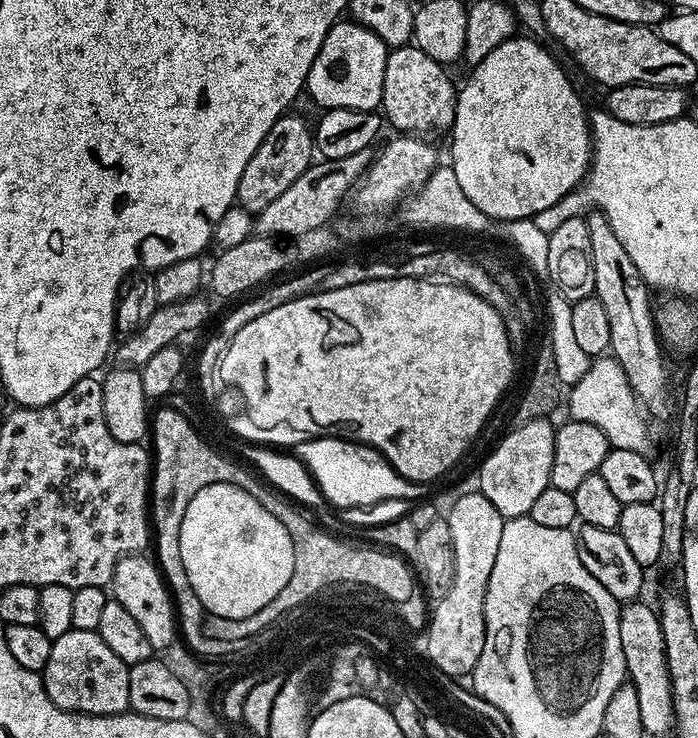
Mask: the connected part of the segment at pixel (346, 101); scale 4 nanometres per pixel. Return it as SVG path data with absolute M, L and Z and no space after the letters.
M341 18L332 25L332 29L326 34L314 62L310 66L310 74L306 81L307 95L312 95L316 104L321 104L321 109L345 108L346 110L366 110L367 112L377 111L381 107L382 82L386 74L386 58L389 48L366 26L357 24L351 18Z

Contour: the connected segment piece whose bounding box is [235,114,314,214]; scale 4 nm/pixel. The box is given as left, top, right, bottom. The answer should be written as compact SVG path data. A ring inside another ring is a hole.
M285 114L262 138L262 146L254 150L254 158L246 162L246 170L242 170L242 178L238 178L238 190L235 203L253 214L266 210L274 198L279 198L290 185L295 182L314 160L314 132L300 116Z

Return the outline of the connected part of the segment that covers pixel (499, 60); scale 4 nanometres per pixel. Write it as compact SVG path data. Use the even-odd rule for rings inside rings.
M517 34L510 37L506 42L494 46L482 62L478 62L471 69L472 72L456 94L456 117L450 129L452 136L452 160L450 167L454 170L454 178L458 178L458 186L462 186L462 194L478 206L482 214L486 214L493 221L507 222L510 220L527 220L534 218L542 210L554 206L566 194L576 187L579 187L584 177L588 174L588 169L592 162L592 131L590 129L590 112L584 109L584 104L580 101L580 96L576 93L576 88L572 85L570 77L564 73L564 68L544 49L545 45L540 40L528 34Z

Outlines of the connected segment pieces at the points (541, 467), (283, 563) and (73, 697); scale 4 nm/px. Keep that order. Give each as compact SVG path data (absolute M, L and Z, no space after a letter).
M548 418L538 420L525 420L516 428L488 457L484 460L484 465L480 468L480 484L478 491L486 498L490 498L490 502L494 502L494 510L498 510L505 518L513 516L527 516L530 506L534 506L538 494L542 494L542 490L550 487L552 479L550 478L550 470L554 466L554 440L556 438L556 428L553 421Z
M211 484L190 498L186 518L182 518L180 549L186 578L190 578L190 586L194 586L194 594L198 594L205 613L213 617L242 619L257 614L281 593L294 573L294 542L286 526L282 526L266 506L246 494L246 490L233 484Z
M72 627L66 634L62 634L62 638L52 641L50 662L46 662L42 679L50 702L54 702L54 706L58 706L62 710L85 712L87 716L118 716L121 712L129 711L130 678L128 669L129 665L124 664L122 658L118 658L118 654L114 654L114 650L110 650L110 646L106 646L106 642L102 642L102 638L96 631L78 630Z

